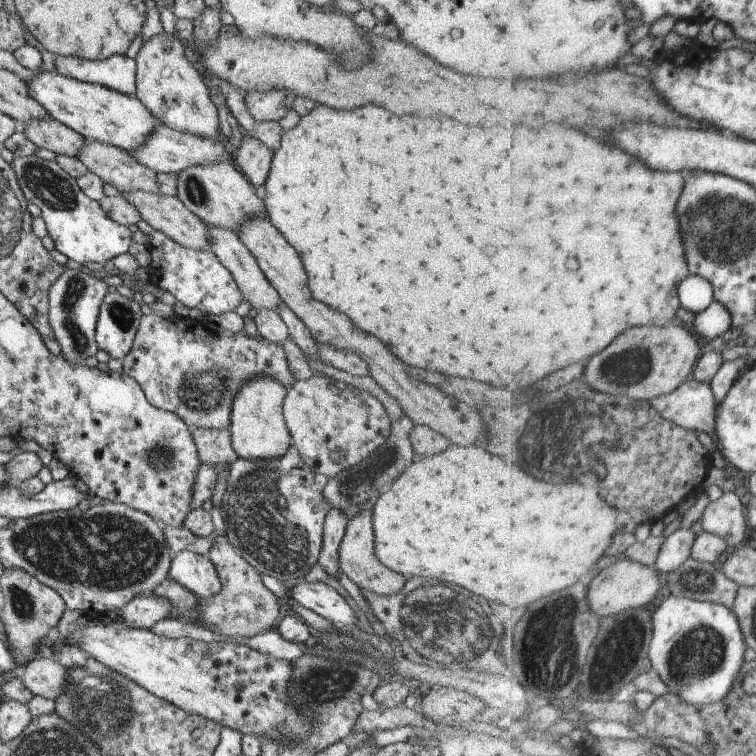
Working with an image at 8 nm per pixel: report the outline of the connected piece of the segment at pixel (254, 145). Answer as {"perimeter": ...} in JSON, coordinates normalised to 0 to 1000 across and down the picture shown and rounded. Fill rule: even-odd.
{"perimeter":[[[323,177],[317,183],[316,193],[307,216],[336,246],[339,258],[345,263],[349,255],[348,242],[357,221],[361,200],[340,181],[329,177]]]}

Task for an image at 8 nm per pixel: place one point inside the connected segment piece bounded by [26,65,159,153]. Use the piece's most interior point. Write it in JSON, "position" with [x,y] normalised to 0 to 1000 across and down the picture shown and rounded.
{"position":[128,149]}

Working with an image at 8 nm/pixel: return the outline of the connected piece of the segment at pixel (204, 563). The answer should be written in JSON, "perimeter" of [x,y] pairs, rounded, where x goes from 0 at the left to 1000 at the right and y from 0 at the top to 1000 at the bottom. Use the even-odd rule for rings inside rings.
{"perimeter":[[[238,728],[228,735],[221,765],[253,782],[262,792],[278,791],[291,780],[280,743],[274,735],[249,728]]]}

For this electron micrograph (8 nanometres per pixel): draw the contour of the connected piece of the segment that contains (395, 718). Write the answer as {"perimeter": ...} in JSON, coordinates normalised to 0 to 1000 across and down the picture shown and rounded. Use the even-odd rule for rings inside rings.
{"perimeter":[[[533,933],[509,939],[479,937],[463,967],[489,972],[492,967],[505,967],[528,960],[557,960],[557,958],[560,955],[550,937],[540,938]]]}

